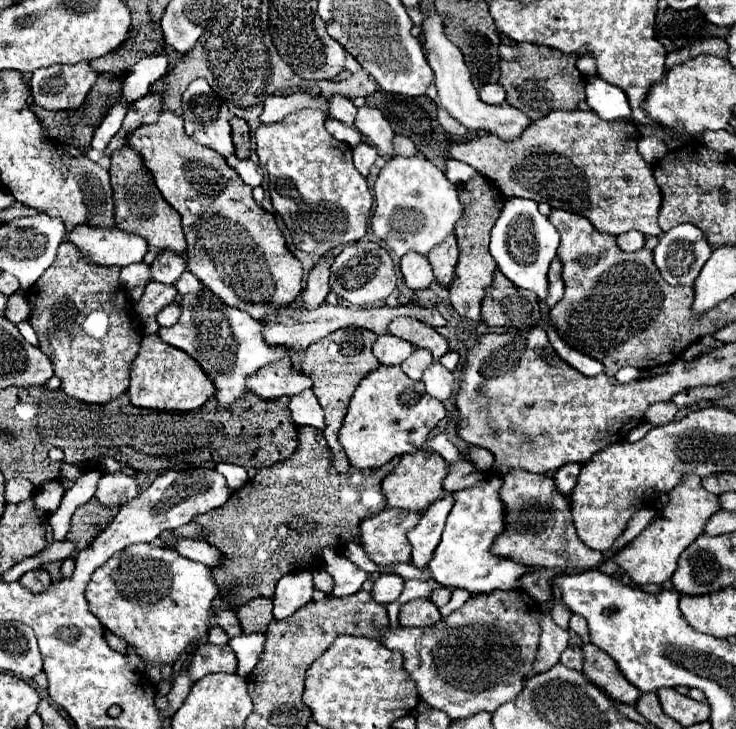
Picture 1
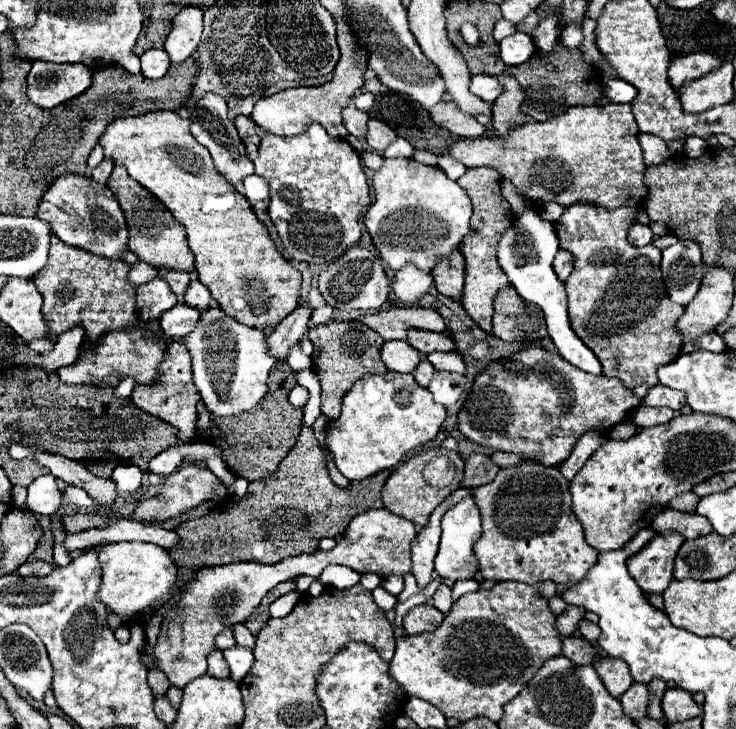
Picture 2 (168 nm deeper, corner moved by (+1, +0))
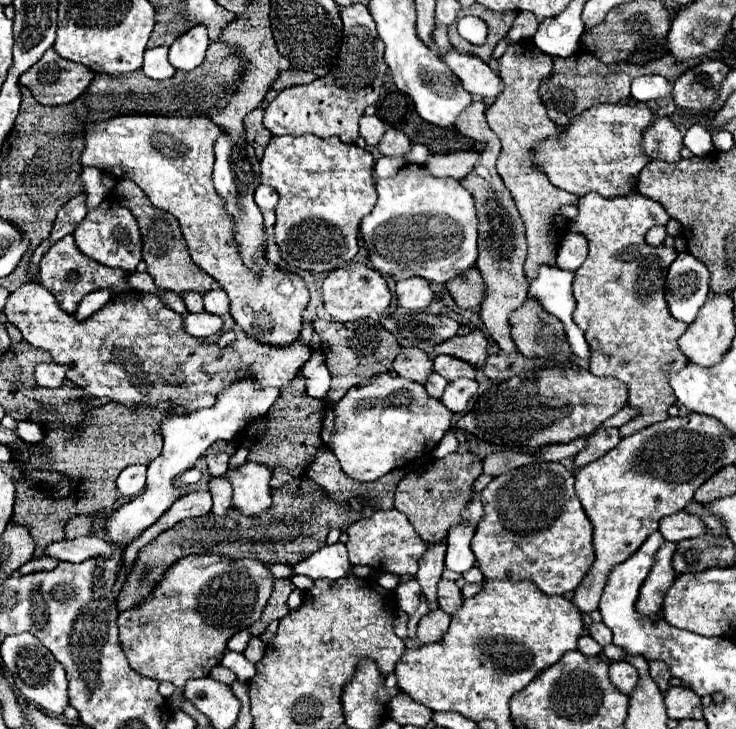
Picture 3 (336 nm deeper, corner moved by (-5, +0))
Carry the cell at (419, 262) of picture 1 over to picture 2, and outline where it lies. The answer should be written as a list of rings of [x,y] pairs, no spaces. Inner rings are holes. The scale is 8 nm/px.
[[[406,264],[402,270],[396,272],[392,290],[400,302],[410,306],[416,304],[428,292],[428,286],[432,282],[432,274],[418,270],[414,264]]]

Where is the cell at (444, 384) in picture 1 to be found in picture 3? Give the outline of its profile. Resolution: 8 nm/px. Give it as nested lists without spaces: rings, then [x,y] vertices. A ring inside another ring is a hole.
[[[456,378],[452,382],[448,382],[444,394],[442,394],[442,402],[446,408],[450,408],[452,412],[462,412],[468,404],[468,400],[476,394],[478,390],[478,382],[470,380],[470,378]]]

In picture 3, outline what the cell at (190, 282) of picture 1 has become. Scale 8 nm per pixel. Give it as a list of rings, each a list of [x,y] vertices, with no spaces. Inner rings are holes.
[[[212,288],[210,292],[204,294],[204,310],[210,312],[210,314],[226,314],[230,308],[228,308],[228,296],[222,288]]]

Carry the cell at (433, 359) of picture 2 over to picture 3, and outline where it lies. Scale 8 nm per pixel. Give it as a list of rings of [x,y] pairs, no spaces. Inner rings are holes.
[[[436,356],[434,358],[434,370],[444,376],[446,380],[454,380],[458,376],[466,376],[466,378],[474,378],[476,370],[472,364],[454,358],[454,356]]]

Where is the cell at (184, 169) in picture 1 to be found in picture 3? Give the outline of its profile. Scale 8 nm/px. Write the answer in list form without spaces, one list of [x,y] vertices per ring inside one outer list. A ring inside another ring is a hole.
[[[116,116],[106,122],[96,122],[94,126],[86,126],[88,136],[80,162],[84,166],[96,166],[102,172],[112,172],[116,180],[134,180],[154,206],[176,216],[192,260],[228,294],[230,314],[236,324],[260,342],[286,346],[300,334],[302,312],[308,306],[310,294],[300,276],[284,272],[278,266],[270,266],[264,250],[256,256],[260,274],[244,264],[238,242],[234,240],[236,224],[212,182],[212,148],[220,132],[222,130],[206,116]]]

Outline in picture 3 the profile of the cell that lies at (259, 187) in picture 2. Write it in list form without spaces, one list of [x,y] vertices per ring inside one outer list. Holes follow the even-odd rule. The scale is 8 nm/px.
[[[260,184],[256,188],[254,198],[256,198],[256,204],[258,204],[260,210],[264,210],[264,208],[276,208],[276,204],[278,204],[278,192],[274,192],[274,188],[270,188],[266,184]]]

